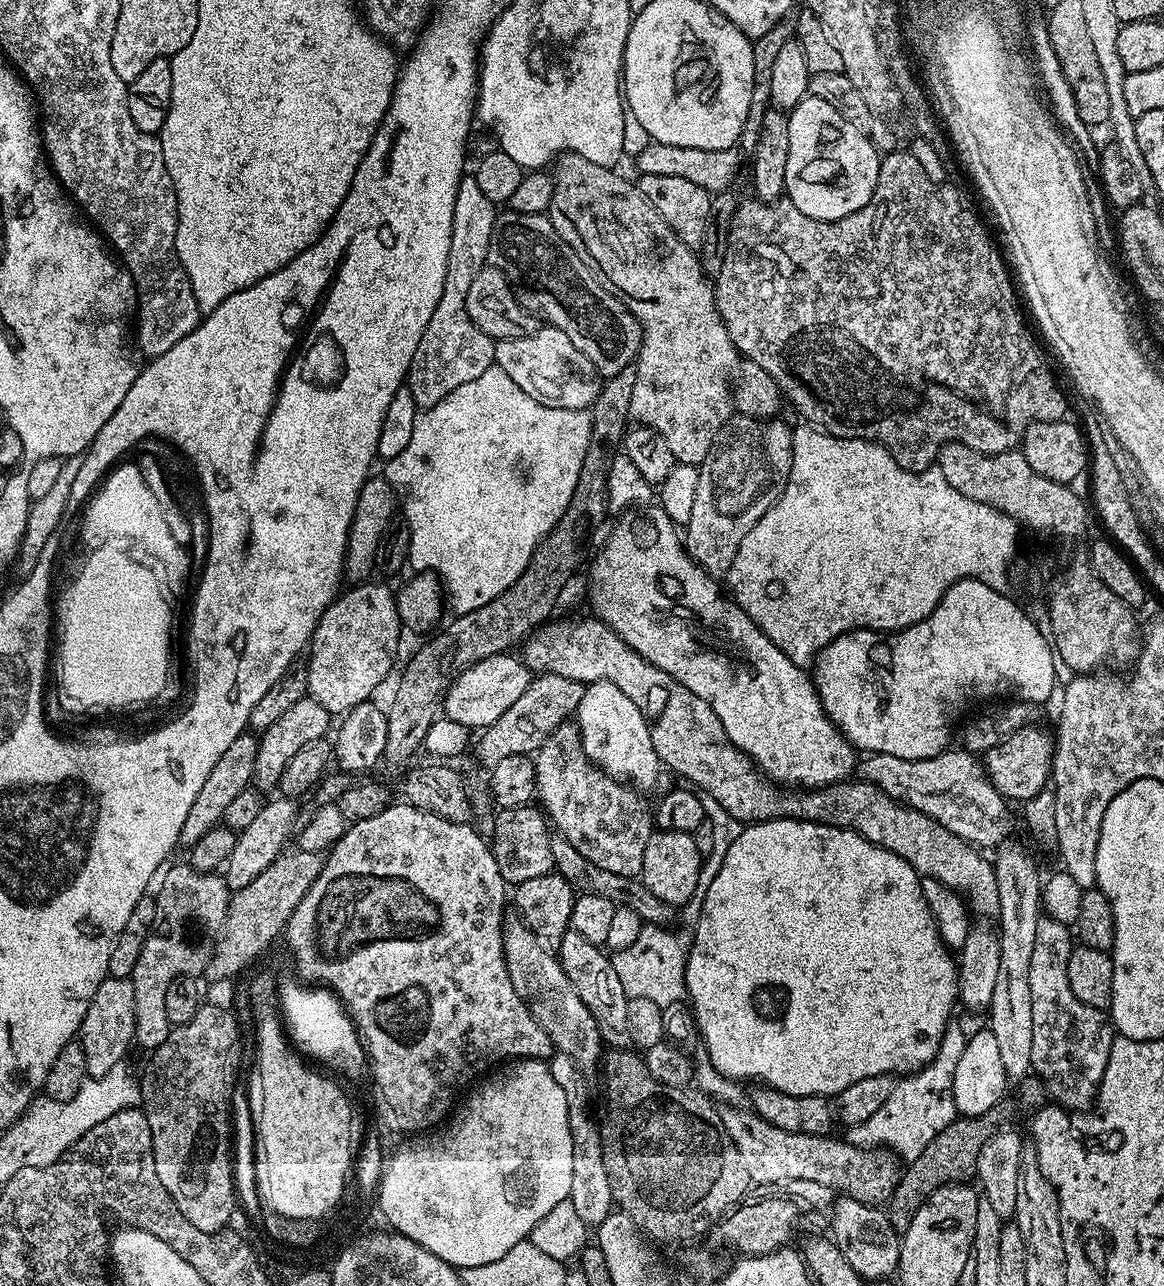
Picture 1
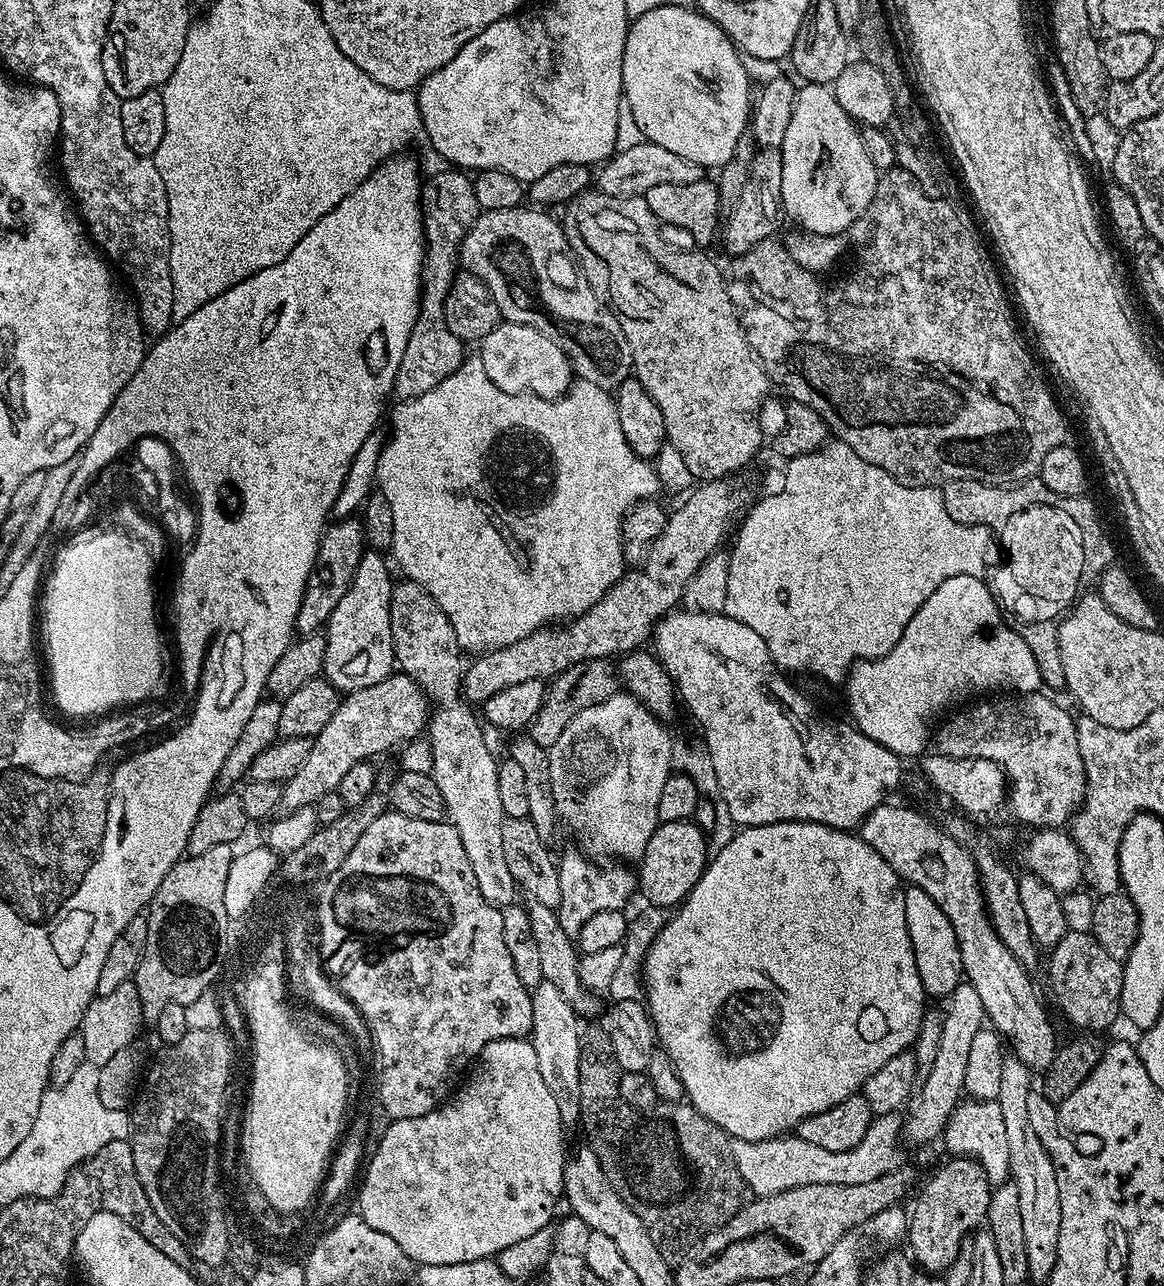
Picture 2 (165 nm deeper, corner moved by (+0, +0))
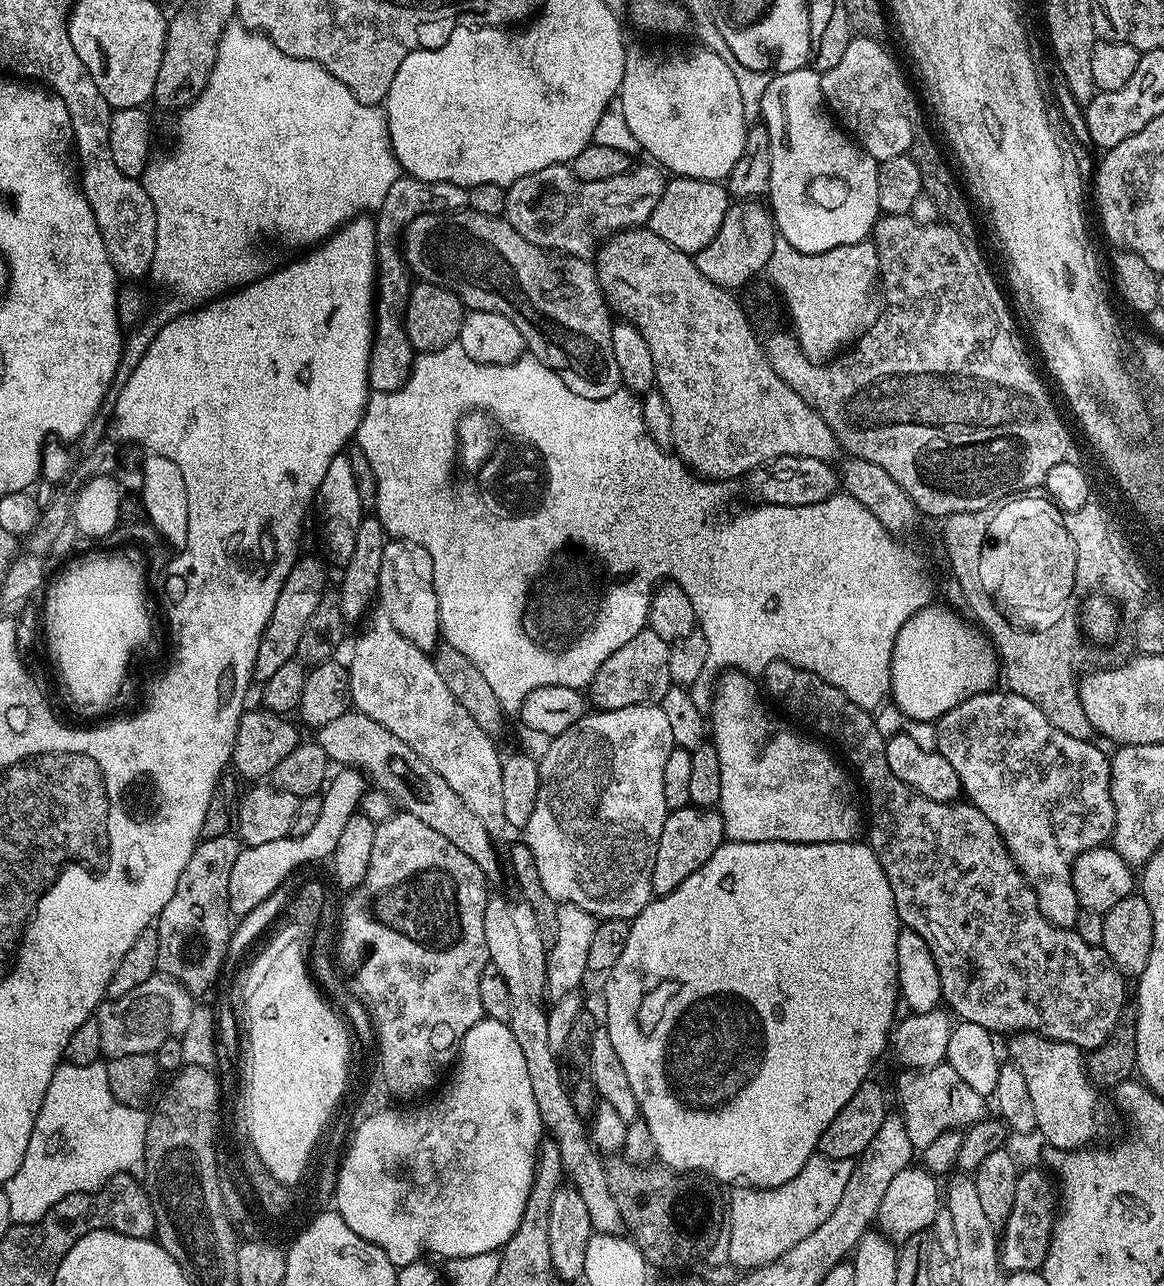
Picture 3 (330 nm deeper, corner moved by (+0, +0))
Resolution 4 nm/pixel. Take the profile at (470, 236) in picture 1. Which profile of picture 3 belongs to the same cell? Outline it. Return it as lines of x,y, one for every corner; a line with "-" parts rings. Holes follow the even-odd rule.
402,174
390,186
382,206
375,213
376,222
376,298
374,301
374,331
372,353
368,363
368,386
372,392
393,392
403,386
412,375
414,349
404,332
404,305
412,292
414,277
408,271
398,241
404,228
414,218
427,212
451,212
468,208
468,189
450,182
426,182

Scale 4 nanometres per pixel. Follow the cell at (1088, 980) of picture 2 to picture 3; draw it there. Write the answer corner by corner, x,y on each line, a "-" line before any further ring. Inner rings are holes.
785,660
770,662
770,666
764,668
762,679
764,679
764,688
768,691
767,699
773,705
776,703
781,708
779,711
785,717
793,716
793,718
788,718
793,721
801,720
806,727
813,728
820,736
825,736
825,738
820,738
827,741
829,745
837,744
841,752
839,755
847,761
851,771
858,777
859,787
866,797
866,836
868,832
866,843
878,858
878,862
886,874
886,882
890,882
890,894
894,894
894,906
898,910
901,925
904,928
913,928
922,938
922,942
926,942
926,946
930,946
930,954
934,954
934,966
938,966
938,978
940,979
940,995
943,1003
950,1009
951,1015
966,1023
977,1023
978,1026
984,1027
986,1031
993,1034
1035,1032
1045,1036
1047,1040
1073,1044
1081,1050
1091,1050
1102,1046
1102,1042
1106,1042
1110,1030
1114,1030
1114,1022
1118,1022
1118,1018
1125,1010
1124,984
1126,984
1126,977
1117,970
1111,958
1104,953
1103,947
1090,942
1082,942
1080,935
1073,929
1054,926
1044,917
1038,906
1038,898
1034,894
1034,890
1026,882
1024,875
1020,873
1019,866
1012,861
1012,855
1008,853
1008,847
1004,844
1004,839
994,826
994,822
990,822
990,818
986,818
986,814
982,814
982,810
978,810
970,802
950,804
934,802
930,798
918,794
910,786
906,786
906,782
894,778
894,774
890,770
890,762
886,762
886,738
878,732
875,715
869,709
850,702
850,698
846,698
846,694
842,694
842,690
838,690
838,686
830,686
830,682
818,678
818,674
814,674
810,670
802,670

